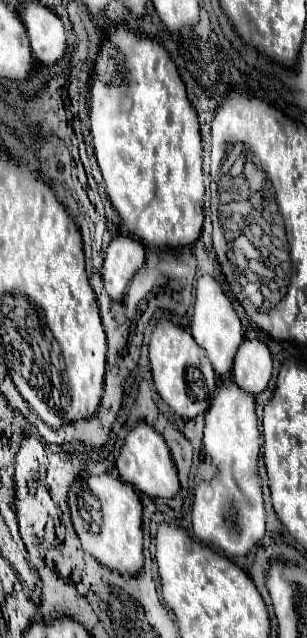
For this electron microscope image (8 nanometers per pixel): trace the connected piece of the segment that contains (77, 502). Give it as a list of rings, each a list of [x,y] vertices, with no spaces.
[[[111,474],[83,476],[69,490],[69,508],[75,532],[83,548],[105,568],[119,574],[137,576],[143,570],[143,530],[141,530],[141,500],[129,484],[119,482]]]

